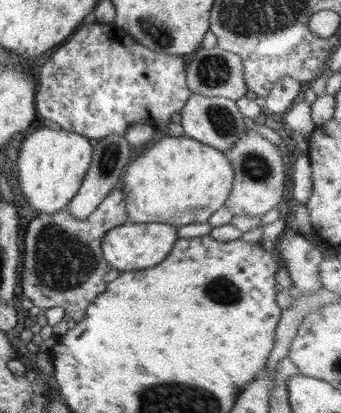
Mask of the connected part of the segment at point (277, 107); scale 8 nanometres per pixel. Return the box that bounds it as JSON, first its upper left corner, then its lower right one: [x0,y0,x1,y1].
[264,75,301,116]

